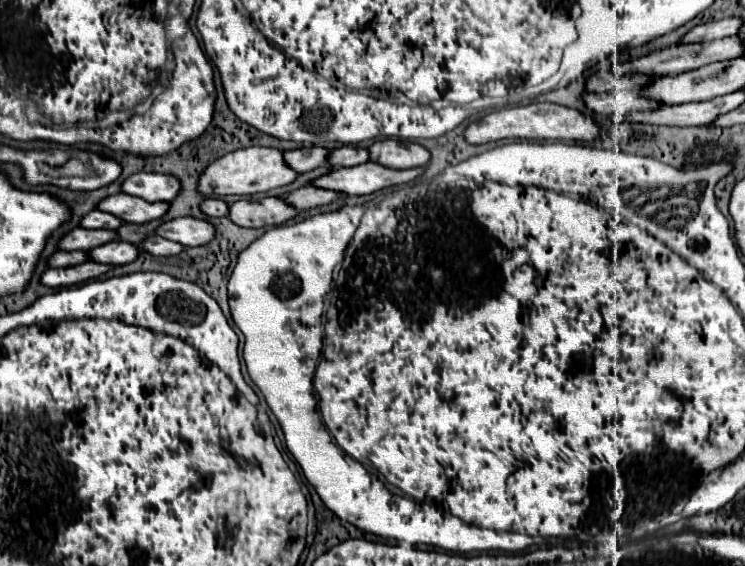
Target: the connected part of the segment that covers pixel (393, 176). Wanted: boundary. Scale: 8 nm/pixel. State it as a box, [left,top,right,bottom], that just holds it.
[310,163,424,195]

